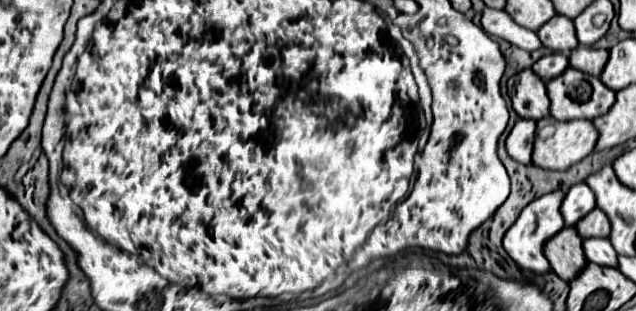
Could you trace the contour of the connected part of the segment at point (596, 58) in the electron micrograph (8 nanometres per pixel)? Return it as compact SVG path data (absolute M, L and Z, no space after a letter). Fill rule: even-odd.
M578 46L568 54L568 64L586 74L598 76L608 62L608 50L596 50L588 46Z

